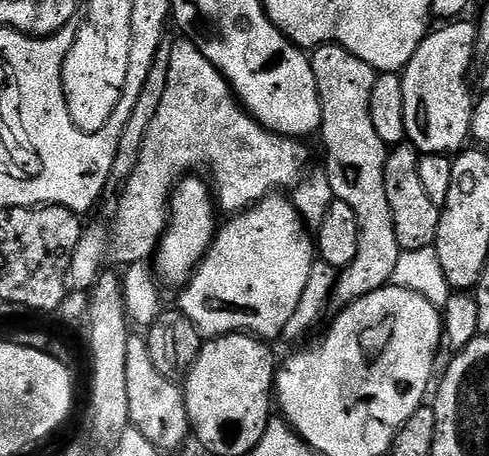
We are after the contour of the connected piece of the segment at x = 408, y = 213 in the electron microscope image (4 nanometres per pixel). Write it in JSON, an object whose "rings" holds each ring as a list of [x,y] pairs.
{"rings":[[[404,141],[388,150],[383,170],[385,173],[385,197],[389,197],[389,213],[393,213],[393,229],[397,233],[397,245],[400,251],[434,247],[437,237],[441,208],[433,205],[433,201],[429,201],[429,197],[421,185],[417,173],[419,157],[420,152]]]}

